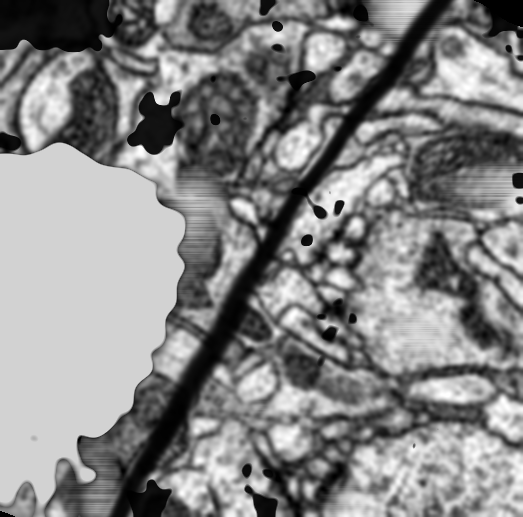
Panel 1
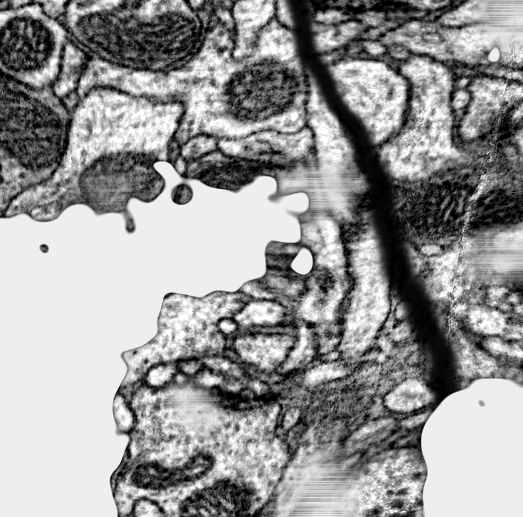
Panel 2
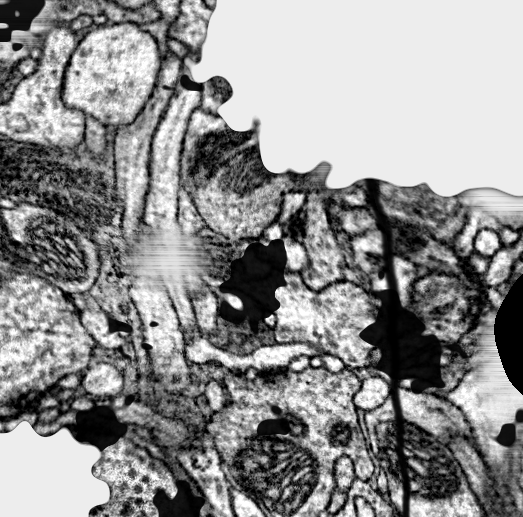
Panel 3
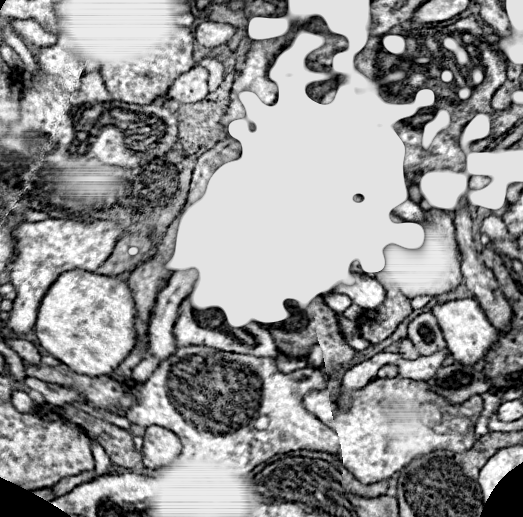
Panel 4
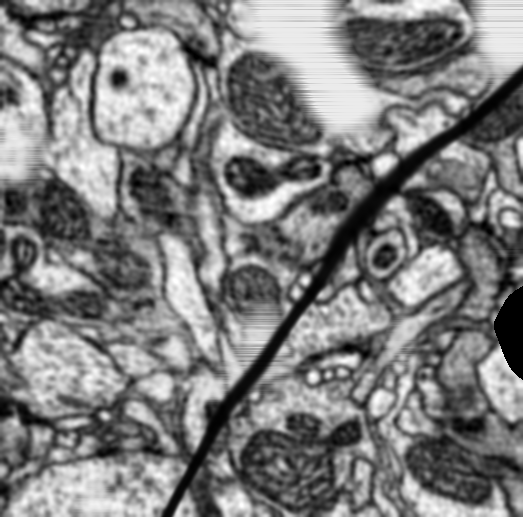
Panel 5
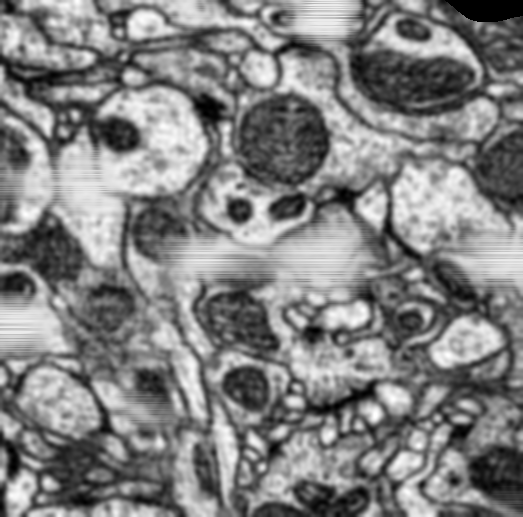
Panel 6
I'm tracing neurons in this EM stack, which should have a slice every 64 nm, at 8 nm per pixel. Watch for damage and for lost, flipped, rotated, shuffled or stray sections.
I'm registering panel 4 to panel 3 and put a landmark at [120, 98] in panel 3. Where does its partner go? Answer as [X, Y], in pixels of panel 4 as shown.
[106, 306]

